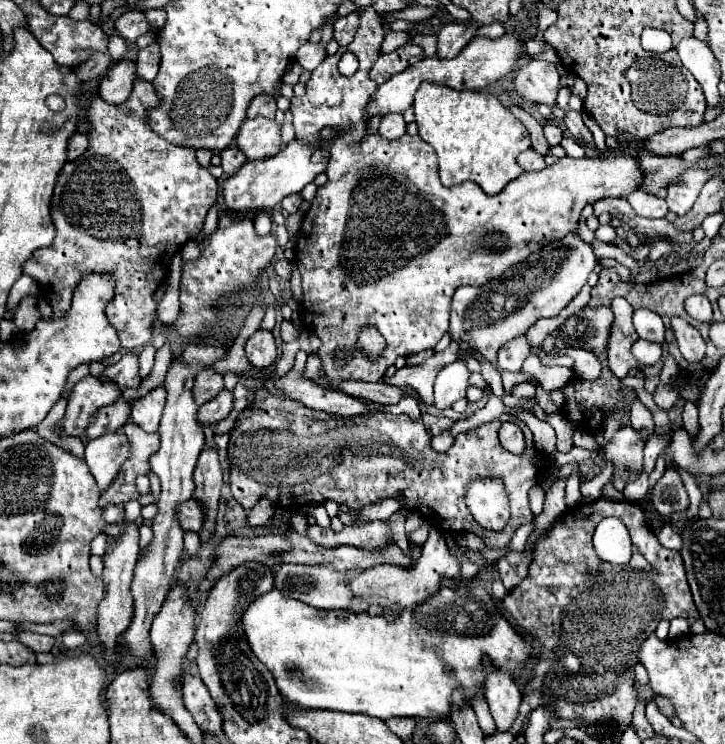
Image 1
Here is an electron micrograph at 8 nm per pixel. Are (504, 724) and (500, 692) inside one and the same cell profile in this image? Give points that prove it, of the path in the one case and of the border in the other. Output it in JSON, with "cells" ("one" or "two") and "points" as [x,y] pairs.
{"cells":"one","points":[[500,713]]}

